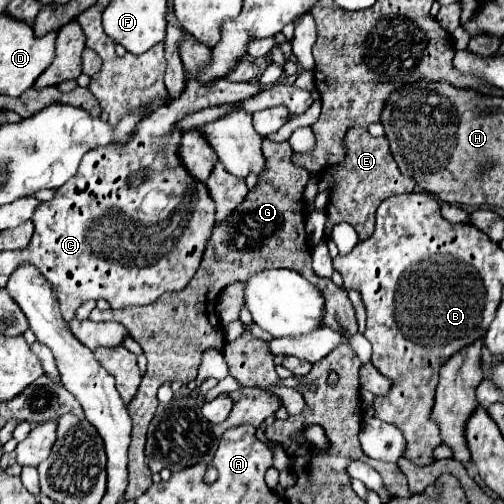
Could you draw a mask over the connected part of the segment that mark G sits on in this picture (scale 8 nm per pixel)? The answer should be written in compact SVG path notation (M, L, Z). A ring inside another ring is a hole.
M266 141L262 143L262 153L266 159L264 171L258 177L258 183L244 201L228 215L226 221L216 223L212 229L212 237L206 243L202 263L198 271L180 293L164 293L160 301L154 301L150 305L142 307L124 307L124 309L108 309L100 311L94 309L90 313L92 321L118 321L122 323L132 339L142 347L148 367L142 377L140 389L132 403L128 403L128 411L134 423L132 429L132 443L130 443L130 461L128 461L128 489L124 493L124 499L138 499L152 483L152 473L146 467L145 443L146 429L152 421L158 406L157 391L164 381L179 381L190 383L198 375L198 367L202 361L202 353L208 349L224 349L224 329L220 323L220 317L216 315L216 303L220 293L236 283L246 281L250 273L274 269L274 267L286 267L296 273L300 273L304 279L308 279L324 297L323 326L340 332L346 341L358 331L354 307L348 301L348 291L340 289L332 283L332 279L318 279L312 273L312 257L310 247L306 241L304 221L304 187L310 179L310 173L302 167L296 167L290 157L292 149L288 141L274 143Z

